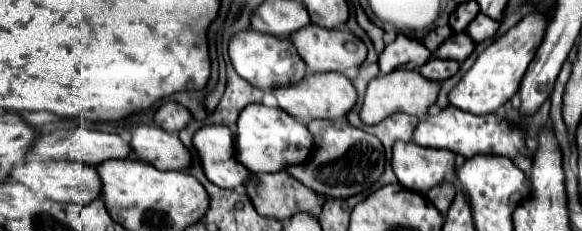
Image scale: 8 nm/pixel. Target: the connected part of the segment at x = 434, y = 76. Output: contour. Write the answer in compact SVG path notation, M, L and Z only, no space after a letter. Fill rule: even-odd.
M430 58L424 66L418 68L418 72L428 78L428 80L434 80L434 82L440 82L440 80L446 80L450 76L454 76L458 72L458 62L454 60L438 60L438 58Z

